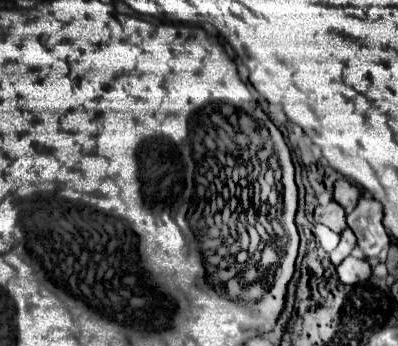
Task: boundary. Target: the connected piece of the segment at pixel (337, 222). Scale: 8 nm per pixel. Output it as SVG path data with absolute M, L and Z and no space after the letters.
M331 202L327 208L317 208L315 210L315 218L323 224L327 224L333 232L341 234L345 230L345 212L337 202Z

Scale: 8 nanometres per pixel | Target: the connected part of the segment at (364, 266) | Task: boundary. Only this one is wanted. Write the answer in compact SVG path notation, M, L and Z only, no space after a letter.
M347 256L339 266L337 266L337 276L343 284L357 284L363 282L371 276L371 266L367 260L359 260L353 256Z

